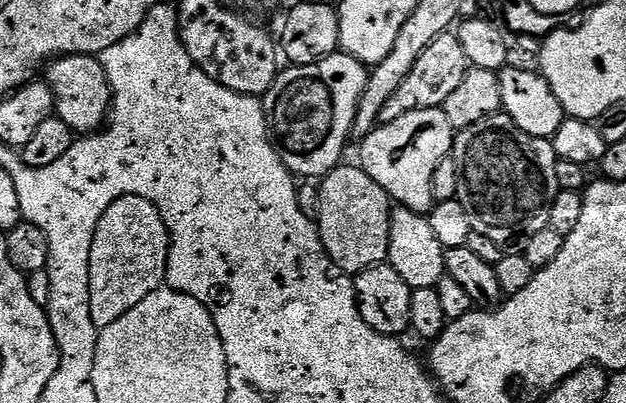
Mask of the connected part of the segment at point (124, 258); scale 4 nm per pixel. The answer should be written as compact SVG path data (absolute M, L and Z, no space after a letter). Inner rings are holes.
M137 190L119 193L116 201L112 201L96 220L96 233L89 242L89 247L92 250L86 252L88 318L94 319L96 323L100 323L100 327L106 329L106 323L117 321L119 315L133 312L136 305L144 305L144 297L150 297L156 291L156 281L160 279L160 273L164 269L169 270L165 255L171 247L167 219L158 205ZM121 223L131 223L134 226L134 231L126 231L118 239L118 247L122 251L106 247L106 235L112 234L114 227ZM141 275L146 275L145 279L138 279ZM126 279L134 280L129 283ZM129 287L134 290L134 295L126 291Z

